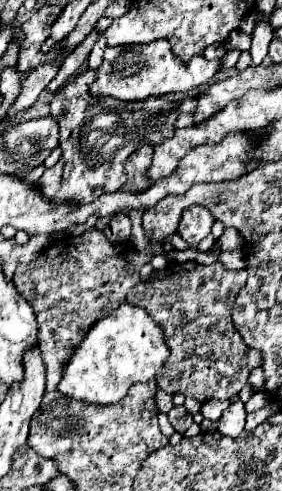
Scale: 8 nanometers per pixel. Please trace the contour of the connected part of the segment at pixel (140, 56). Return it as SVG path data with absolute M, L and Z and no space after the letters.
M160 38L150 44L106 48L104 62L98 68L96 82L90 84L90 92L96 96L102 94L120 100L146 100L150 96L164 96L198 88L206 84L220 70L222 70L220 58L208 62L204 56L196 56L192 62L180 62L180 58L172 54L170 42L166 38Z

